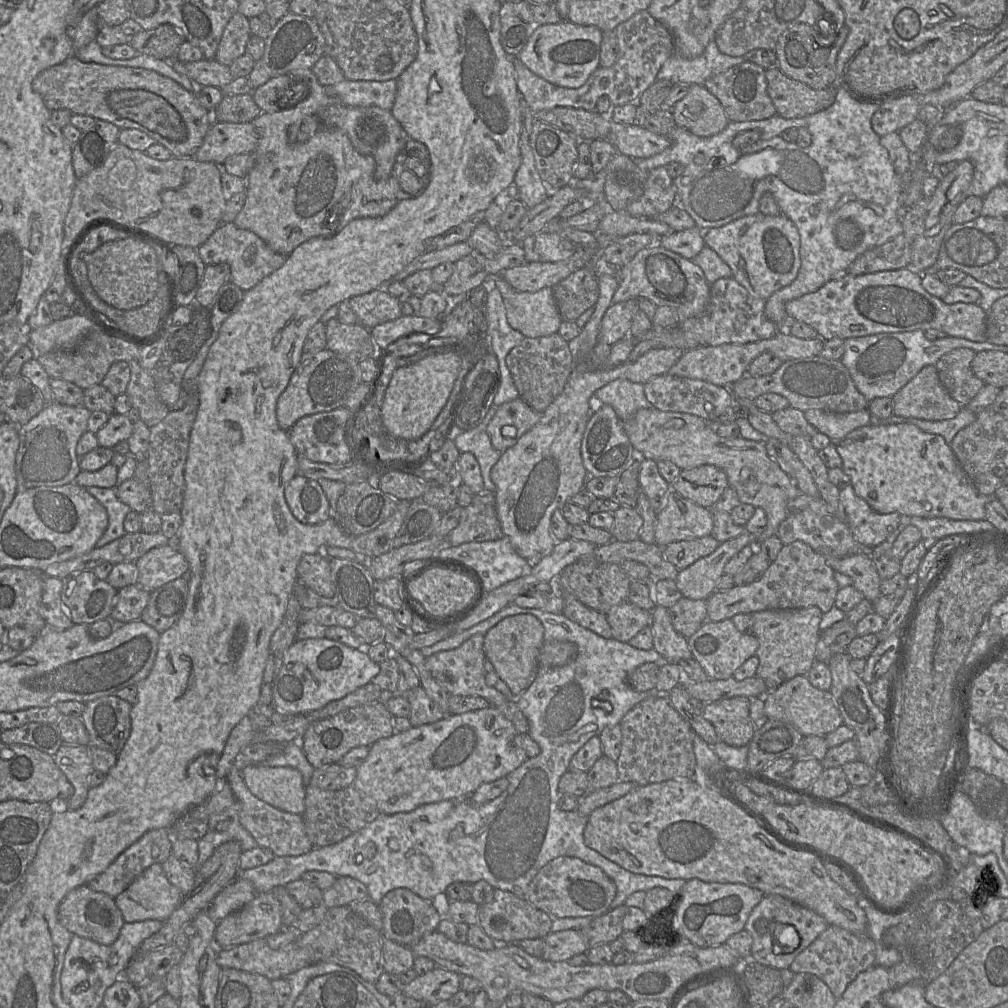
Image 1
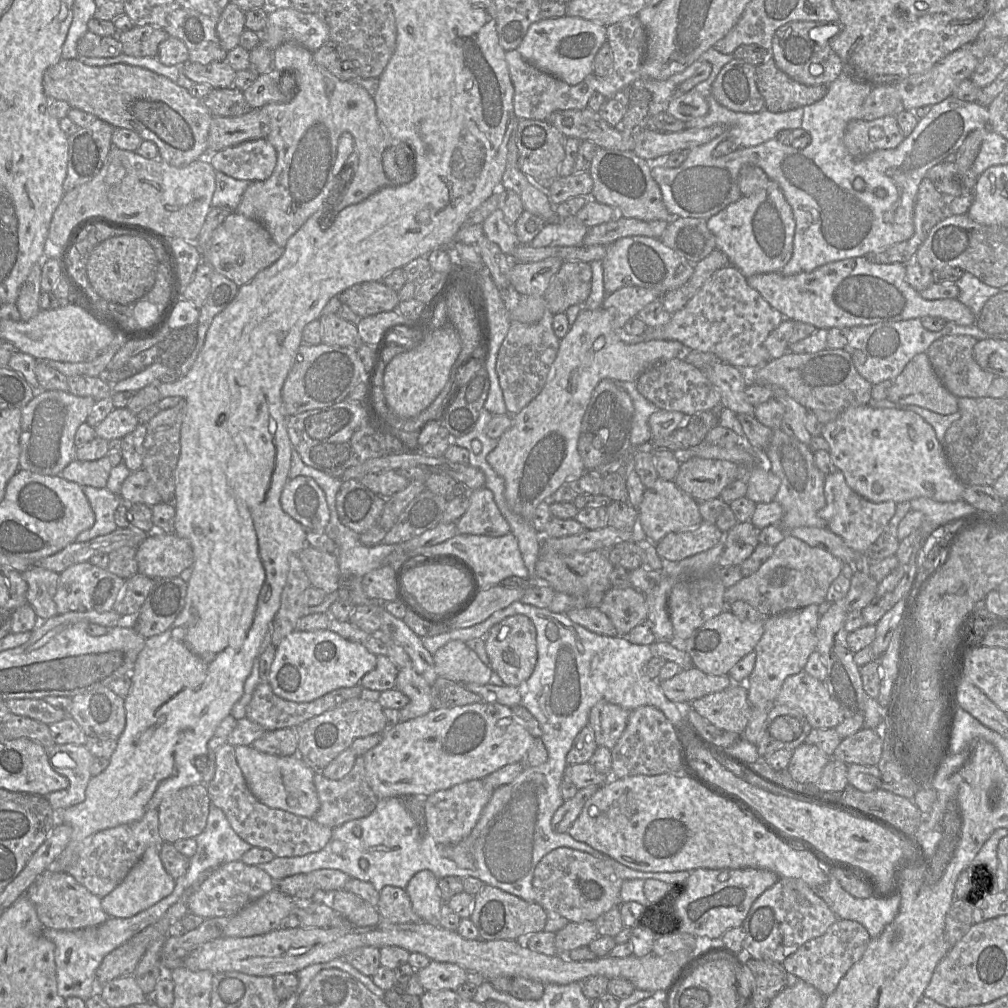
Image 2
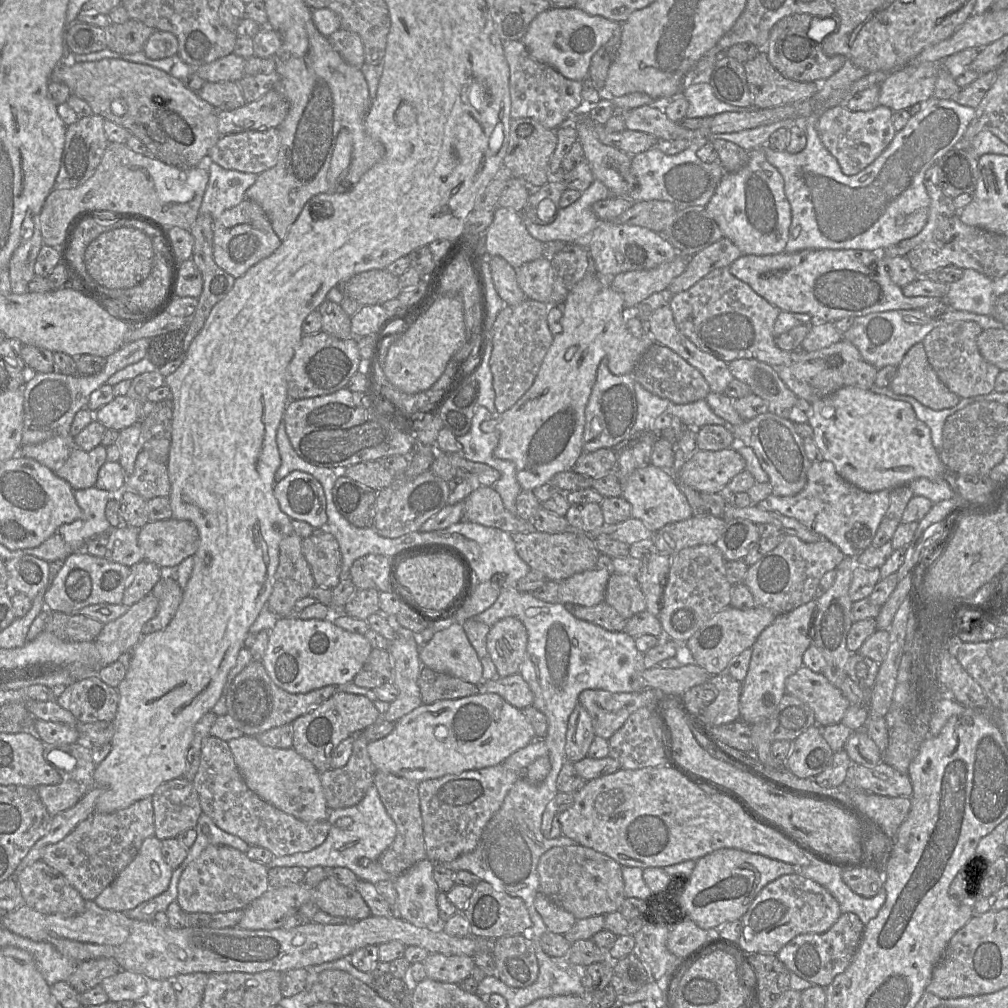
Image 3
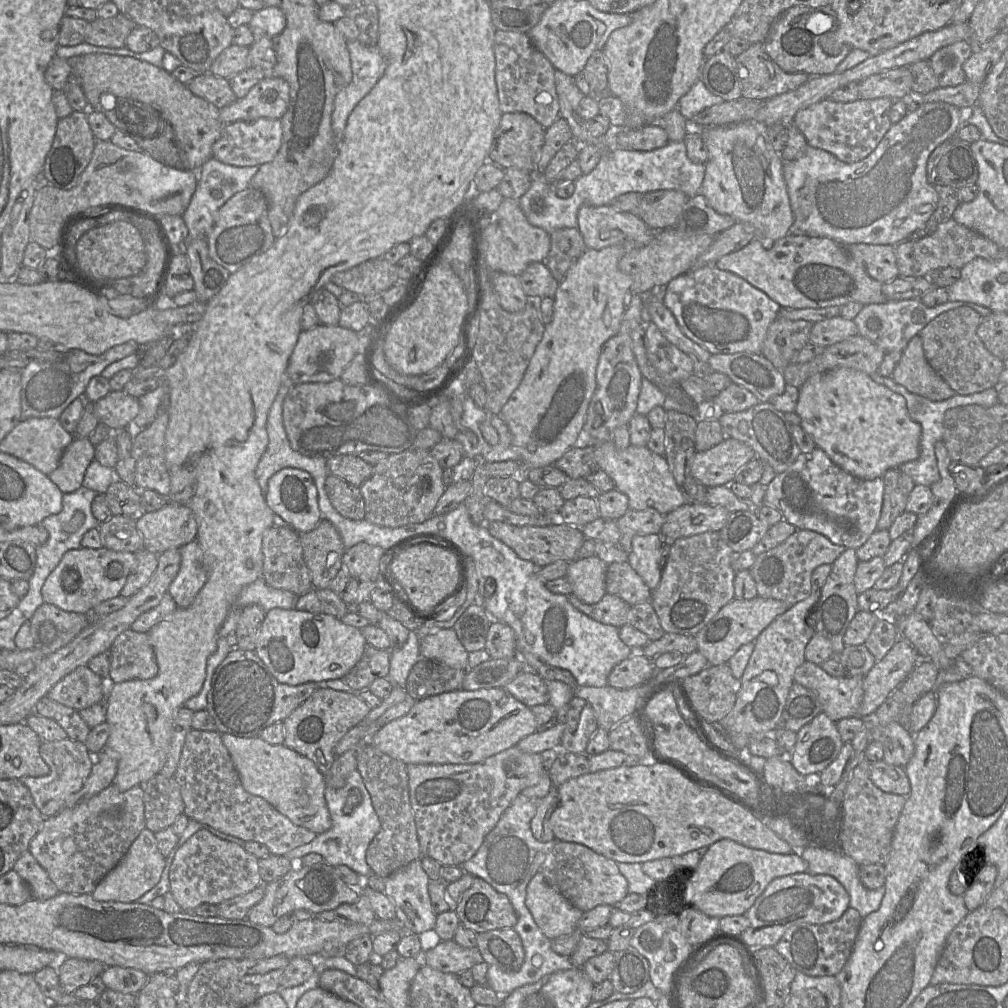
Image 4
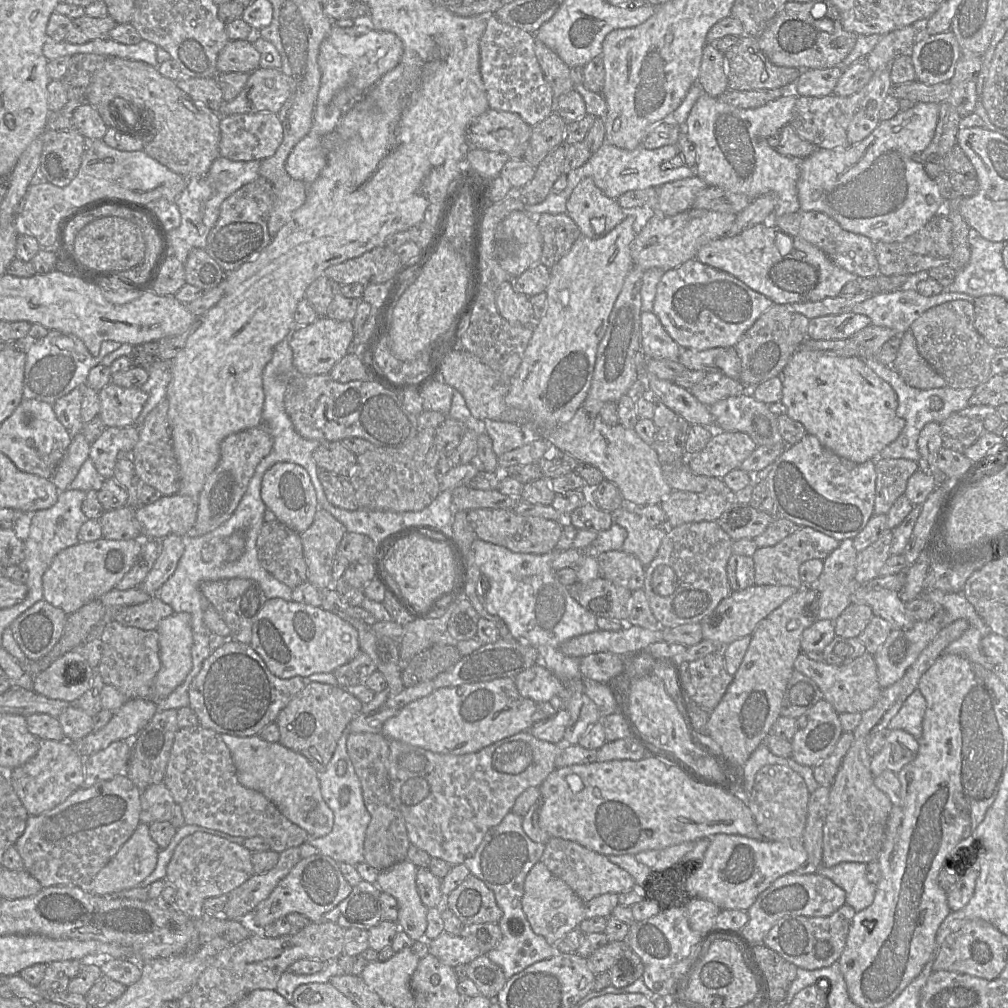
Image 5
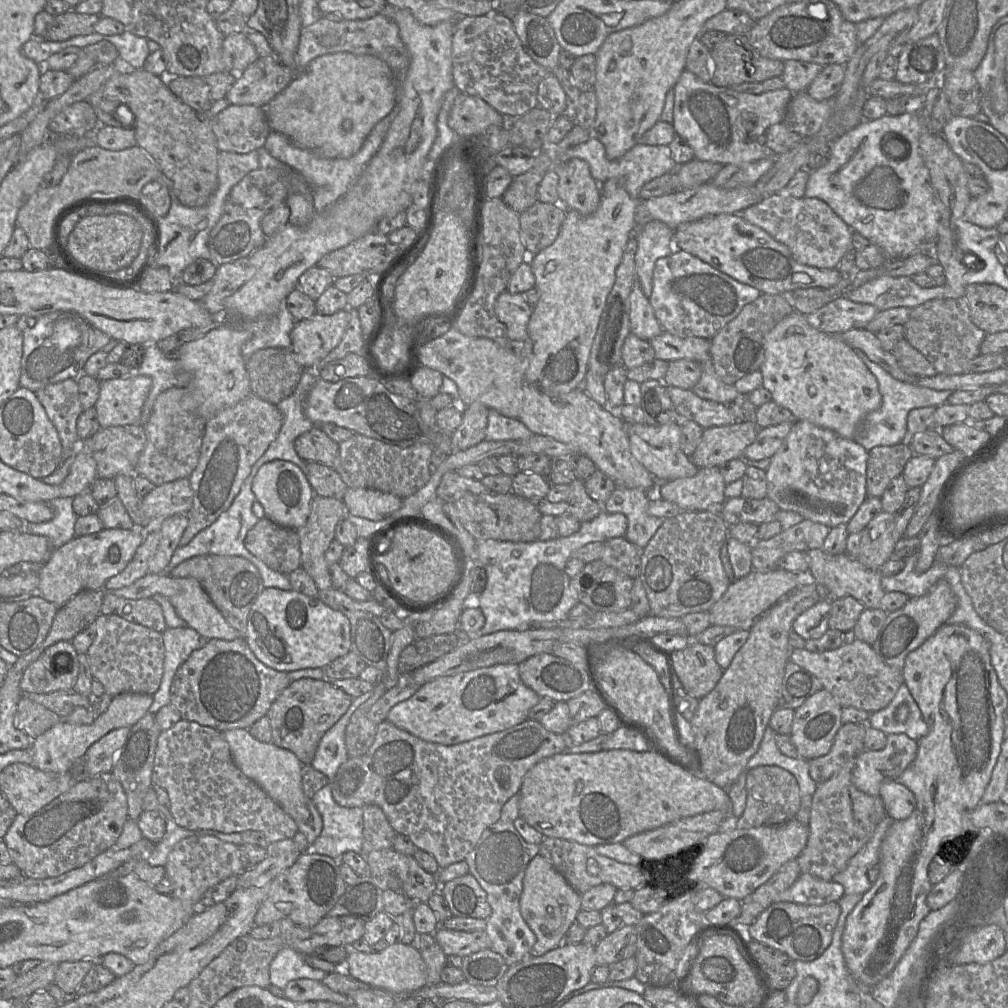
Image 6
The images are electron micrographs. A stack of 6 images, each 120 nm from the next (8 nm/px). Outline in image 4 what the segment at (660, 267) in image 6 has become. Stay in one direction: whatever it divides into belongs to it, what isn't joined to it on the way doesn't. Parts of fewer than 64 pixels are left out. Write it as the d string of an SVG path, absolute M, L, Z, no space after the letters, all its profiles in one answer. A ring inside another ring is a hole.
M716 266L681 274L665 286L664 305L672 312L682 333L709 353L761 354L770 324L781 306L741 277Z

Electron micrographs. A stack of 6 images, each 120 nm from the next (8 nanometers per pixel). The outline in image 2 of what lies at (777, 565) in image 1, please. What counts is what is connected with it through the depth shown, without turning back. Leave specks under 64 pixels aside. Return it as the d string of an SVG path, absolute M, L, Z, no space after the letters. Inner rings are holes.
M787 535L774 547L772 556L754 574L743 577L736 585L727 588L724 600L729 607L741 600L754 607L762 617L802 609L826 601L831 583L839 576L844 563L829 552L811 547L804 541Z

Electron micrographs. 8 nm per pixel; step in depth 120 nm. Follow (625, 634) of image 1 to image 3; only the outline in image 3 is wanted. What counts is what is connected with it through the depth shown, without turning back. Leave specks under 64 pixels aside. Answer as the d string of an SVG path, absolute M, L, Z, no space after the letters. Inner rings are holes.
M615 572L607 581L604 602L625 620L646 610L645 596L636 577Z

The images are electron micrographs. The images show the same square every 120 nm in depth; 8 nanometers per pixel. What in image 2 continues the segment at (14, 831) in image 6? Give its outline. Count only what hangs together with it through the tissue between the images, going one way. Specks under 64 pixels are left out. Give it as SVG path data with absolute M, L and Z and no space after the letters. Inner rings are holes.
M151 809L136 822L122 824L93 834L84 840L76 863L69 867L66 873L102 899L124 880L149 846L160 847L163 843L158 822L157 809Z

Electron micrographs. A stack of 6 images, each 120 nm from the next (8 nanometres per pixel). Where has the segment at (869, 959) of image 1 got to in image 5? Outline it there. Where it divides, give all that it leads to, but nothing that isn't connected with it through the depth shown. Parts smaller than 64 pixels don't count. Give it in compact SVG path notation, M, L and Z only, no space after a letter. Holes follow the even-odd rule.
M846 903L826 917L795 916L775 924L764 937L763 944L787 961L806 970L829 967L837 962L844 950L848 931L856 911Z

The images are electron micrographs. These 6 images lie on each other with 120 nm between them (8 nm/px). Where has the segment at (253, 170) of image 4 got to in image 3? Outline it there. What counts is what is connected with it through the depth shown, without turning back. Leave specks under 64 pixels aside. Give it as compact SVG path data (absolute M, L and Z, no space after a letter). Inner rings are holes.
M207 161L209 180L199 208L199 215L211 215L215 221L225 210L246 198L247 189L254 184L257 174L227 170Z

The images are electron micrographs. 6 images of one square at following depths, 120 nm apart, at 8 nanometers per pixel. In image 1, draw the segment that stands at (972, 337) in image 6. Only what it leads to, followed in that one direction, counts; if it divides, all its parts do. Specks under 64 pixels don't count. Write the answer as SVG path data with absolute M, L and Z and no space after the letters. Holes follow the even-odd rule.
M956 348L935 365L942 385L961 406L966 406L985 385L971 369L974 356L975 352L969 348Z

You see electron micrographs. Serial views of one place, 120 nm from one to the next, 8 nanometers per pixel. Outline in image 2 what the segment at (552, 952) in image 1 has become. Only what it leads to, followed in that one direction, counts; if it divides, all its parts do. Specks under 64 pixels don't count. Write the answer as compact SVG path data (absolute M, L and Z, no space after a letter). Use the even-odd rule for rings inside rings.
M594 921L569 922L565 927L555 933L555 946L558 955L588 946L599 936Z

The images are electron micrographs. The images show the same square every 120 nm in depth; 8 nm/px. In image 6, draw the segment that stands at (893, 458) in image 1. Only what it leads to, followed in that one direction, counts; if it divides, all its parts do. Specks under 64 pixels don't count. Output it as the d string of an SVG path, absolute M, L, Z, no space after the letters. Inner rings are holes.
M794 311L778 322L765 337L765 360L760 368L763 385L780 406L787 408L797 420L807 420L819 427L832 430L844 438L854 439L863 418L878 409L882 402L876 377L857 355L855 349L839 335L813 328L806 316Z

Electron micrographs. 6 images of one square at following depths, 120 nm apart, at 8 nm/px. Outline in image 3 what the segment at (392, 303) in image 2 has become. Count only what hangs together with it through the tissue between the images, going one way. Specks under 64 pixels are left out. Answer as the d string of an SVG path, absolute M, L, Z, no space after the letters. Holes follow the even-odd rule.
M372 269L358 273L337 286L344 298L350 298L362 306L382 305L395 299L400 293L399 277L386 269Z

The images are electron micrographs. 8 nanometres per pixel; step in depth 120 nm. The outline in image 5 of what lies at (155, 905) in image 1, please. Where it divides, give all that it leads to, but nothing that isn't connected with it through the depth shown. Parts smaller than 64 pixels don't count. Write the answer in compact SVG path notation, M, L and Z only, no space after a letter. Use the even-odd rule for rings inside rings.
M140 822L131 837L98 872L86 889L93 894L105 896L139 886L154 871L157 865L159 850L160 848L149 834L148 825Z

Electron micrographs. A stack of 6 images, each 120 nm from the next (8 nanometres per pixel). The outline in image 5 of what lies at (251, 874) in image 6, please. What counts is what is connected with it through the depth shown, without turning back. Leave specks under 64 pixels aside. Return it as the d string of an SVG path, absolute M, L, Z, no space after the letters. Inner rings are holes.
M298 847L288 848L279 853L279 859L274 868L264 874L252 875L227 894L223 916L235 921L250 921L258 904L270 895L300 859Z

